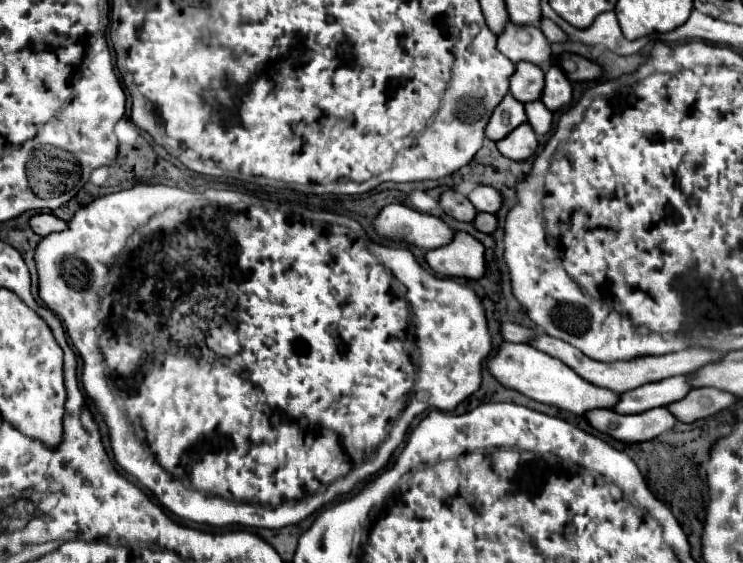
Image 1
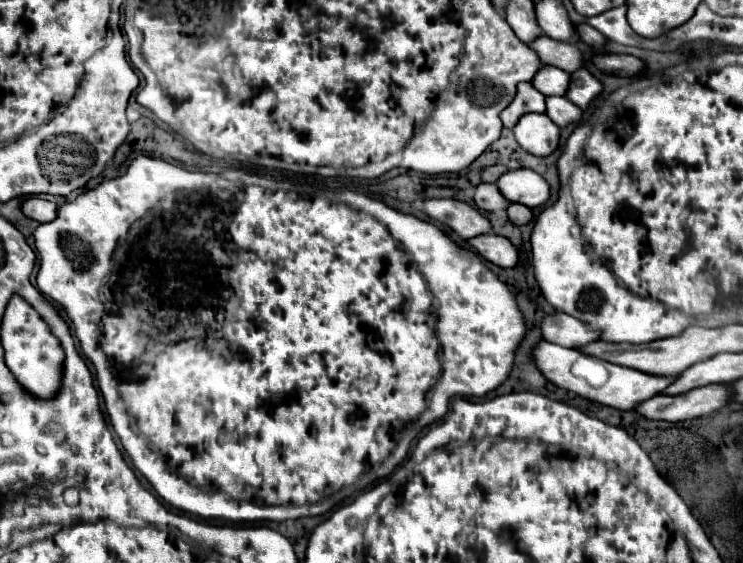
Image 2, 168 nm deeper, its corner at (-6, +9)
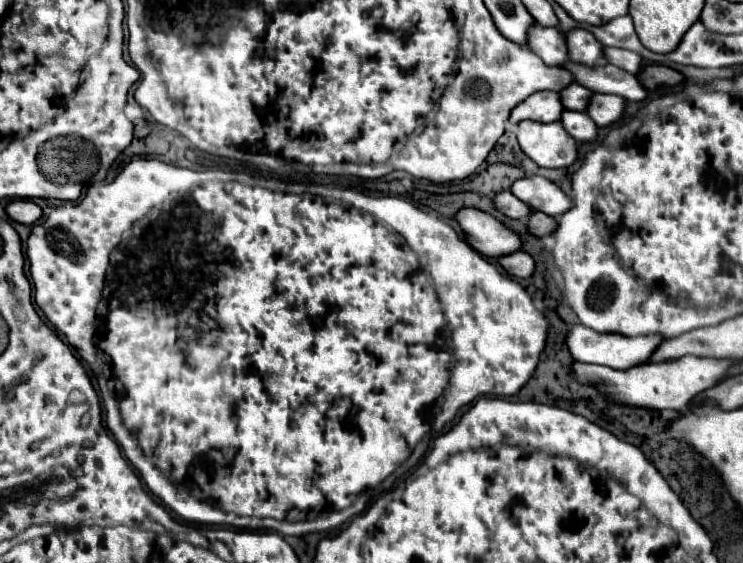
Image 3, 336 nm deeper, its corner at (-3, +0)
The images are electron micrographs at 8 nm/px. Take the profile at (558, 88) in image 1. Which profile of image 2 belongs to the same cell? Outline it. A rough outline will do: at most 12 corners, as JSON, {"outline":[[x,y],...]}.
{"outline":[[589,72],[571,74],[567,98],[579,108],[603,92],[603,84]]}

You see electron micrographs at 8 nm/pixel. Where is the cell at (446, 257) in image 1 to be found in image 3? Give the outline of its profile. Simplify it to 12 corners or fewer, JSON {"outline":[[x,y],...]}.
{"outline":[[516,251],[496,259],[508,275],[528,279],[534,259]]}

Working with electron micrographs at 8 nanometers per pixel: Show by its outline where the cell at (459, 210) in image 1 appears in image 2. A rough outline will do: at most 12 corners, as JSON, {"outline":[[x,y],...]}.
{"outline":[[479,184],[473,196],[485,212],[505,212],[509,200],[495,184]]}

